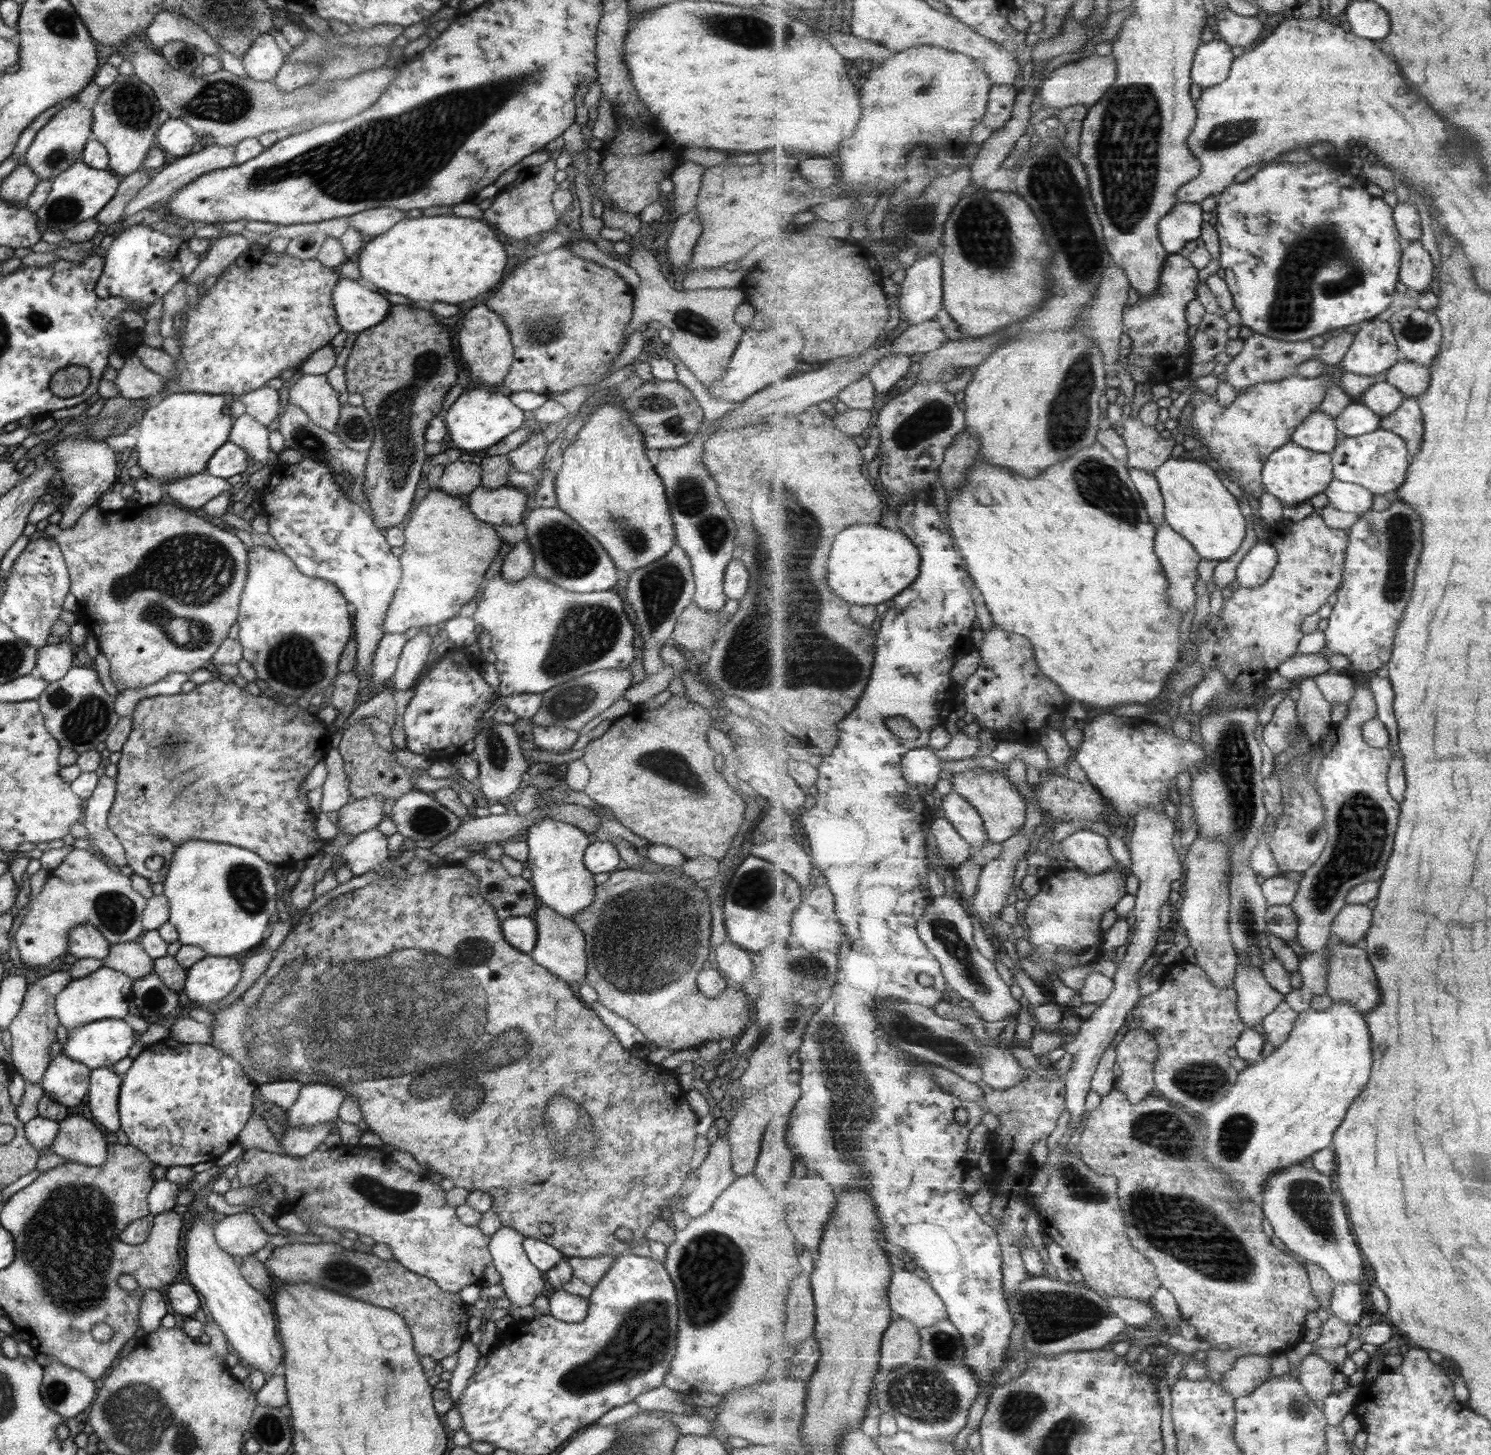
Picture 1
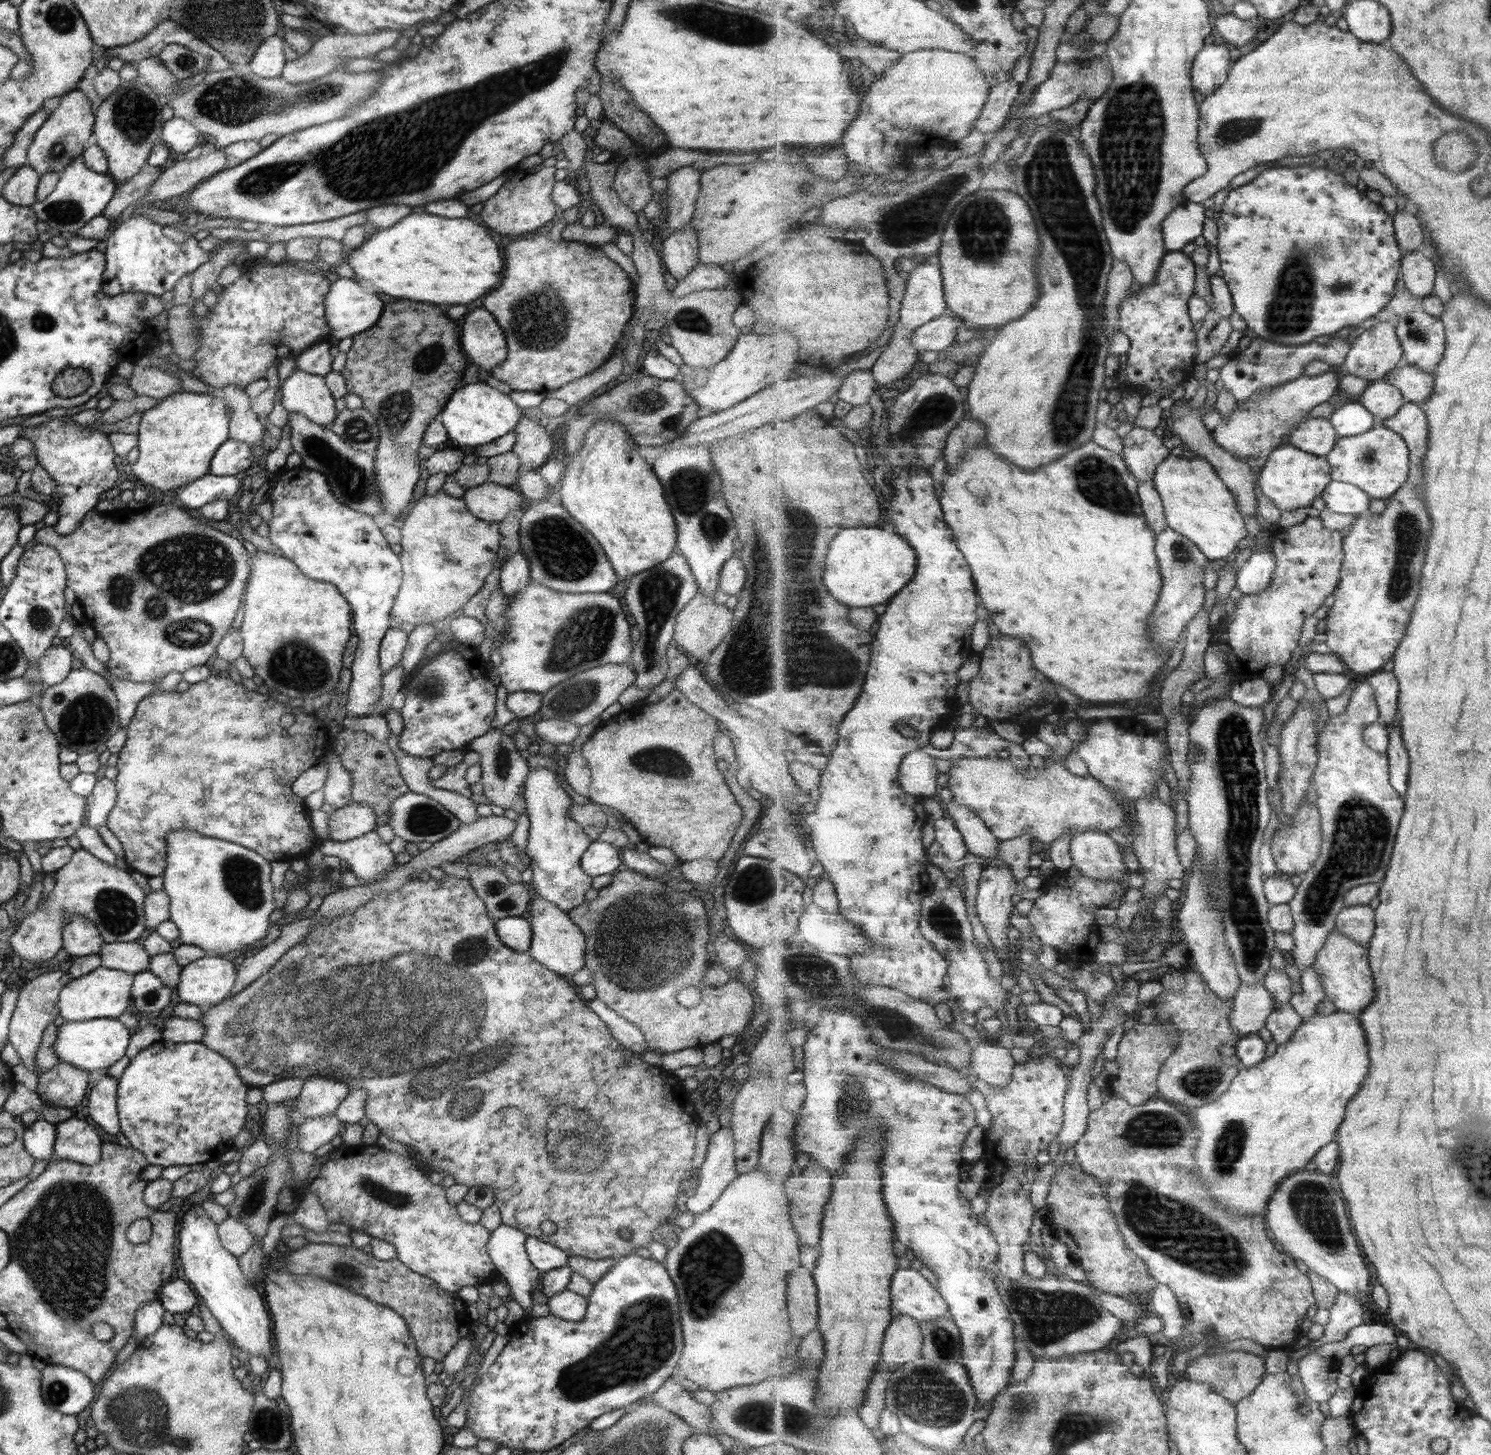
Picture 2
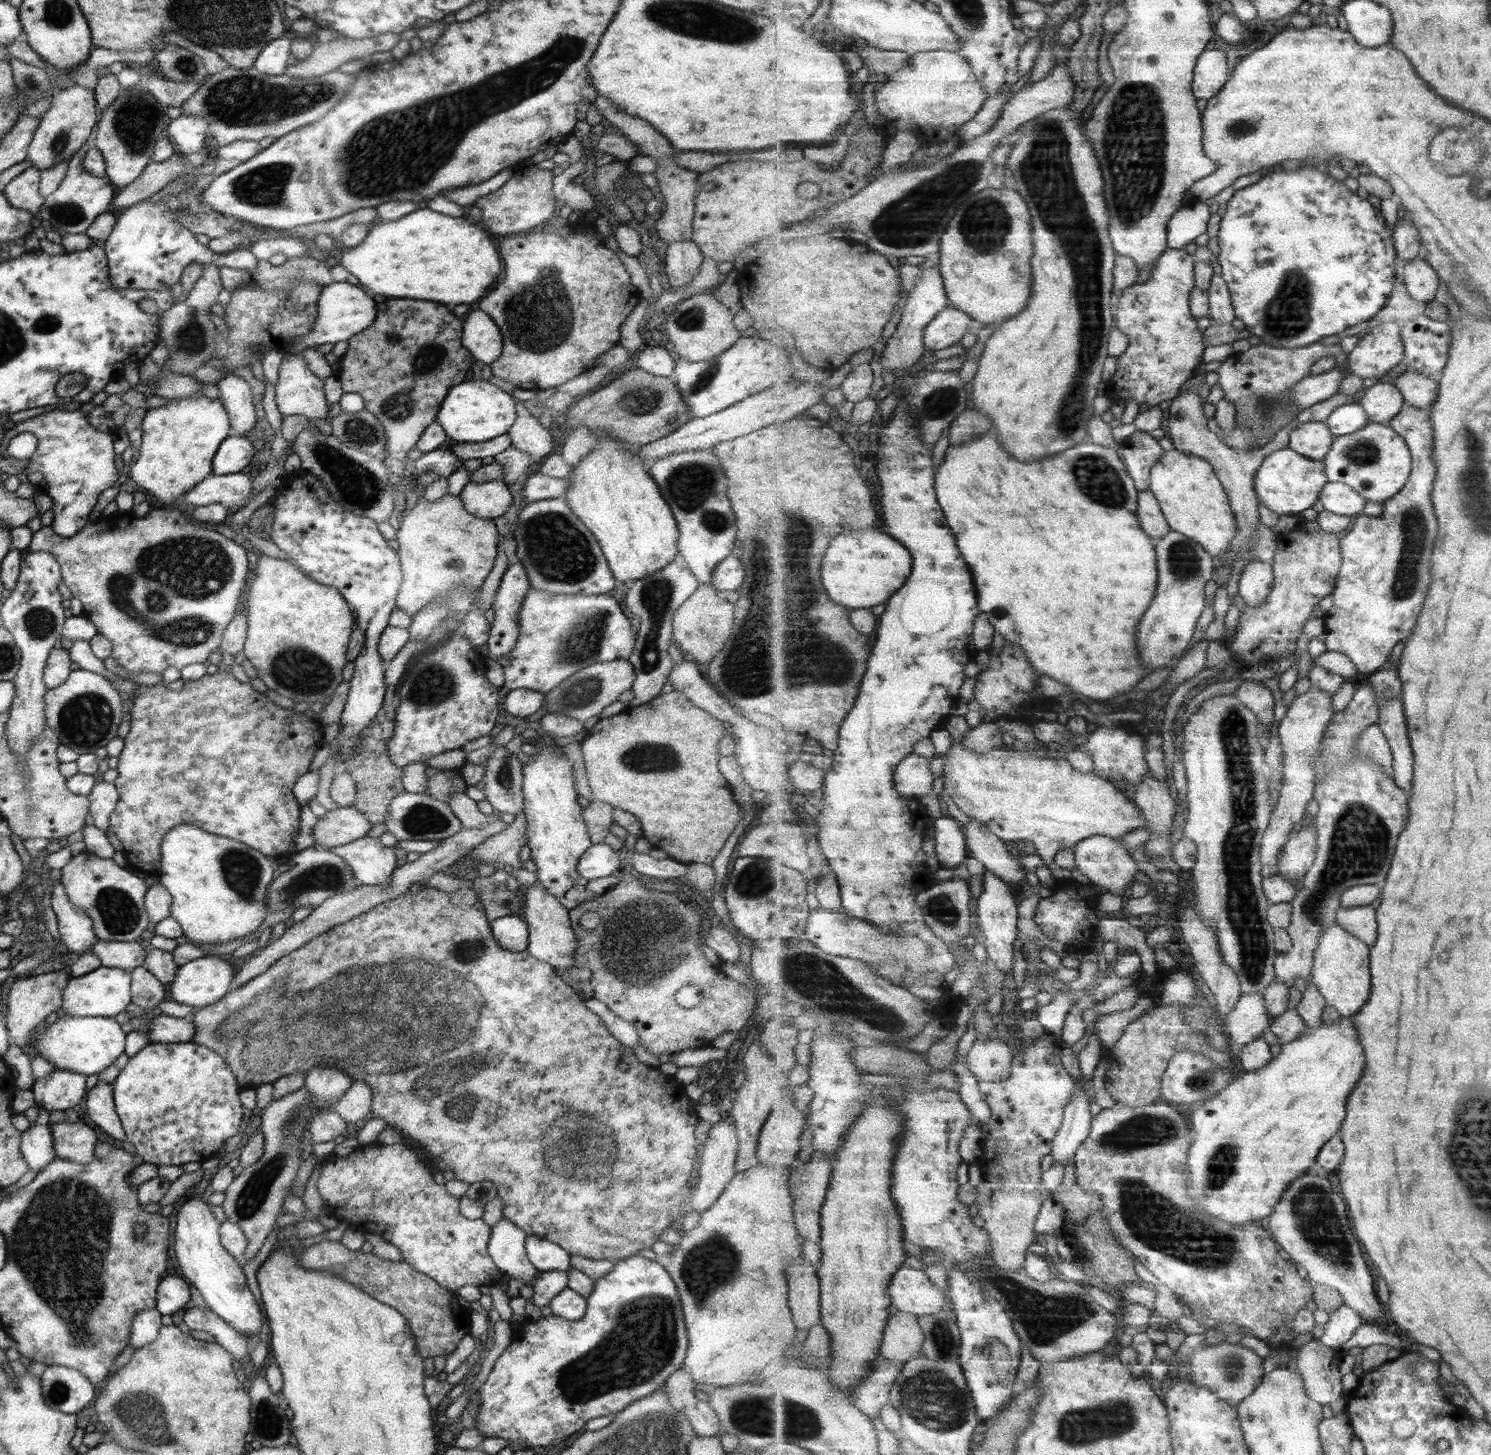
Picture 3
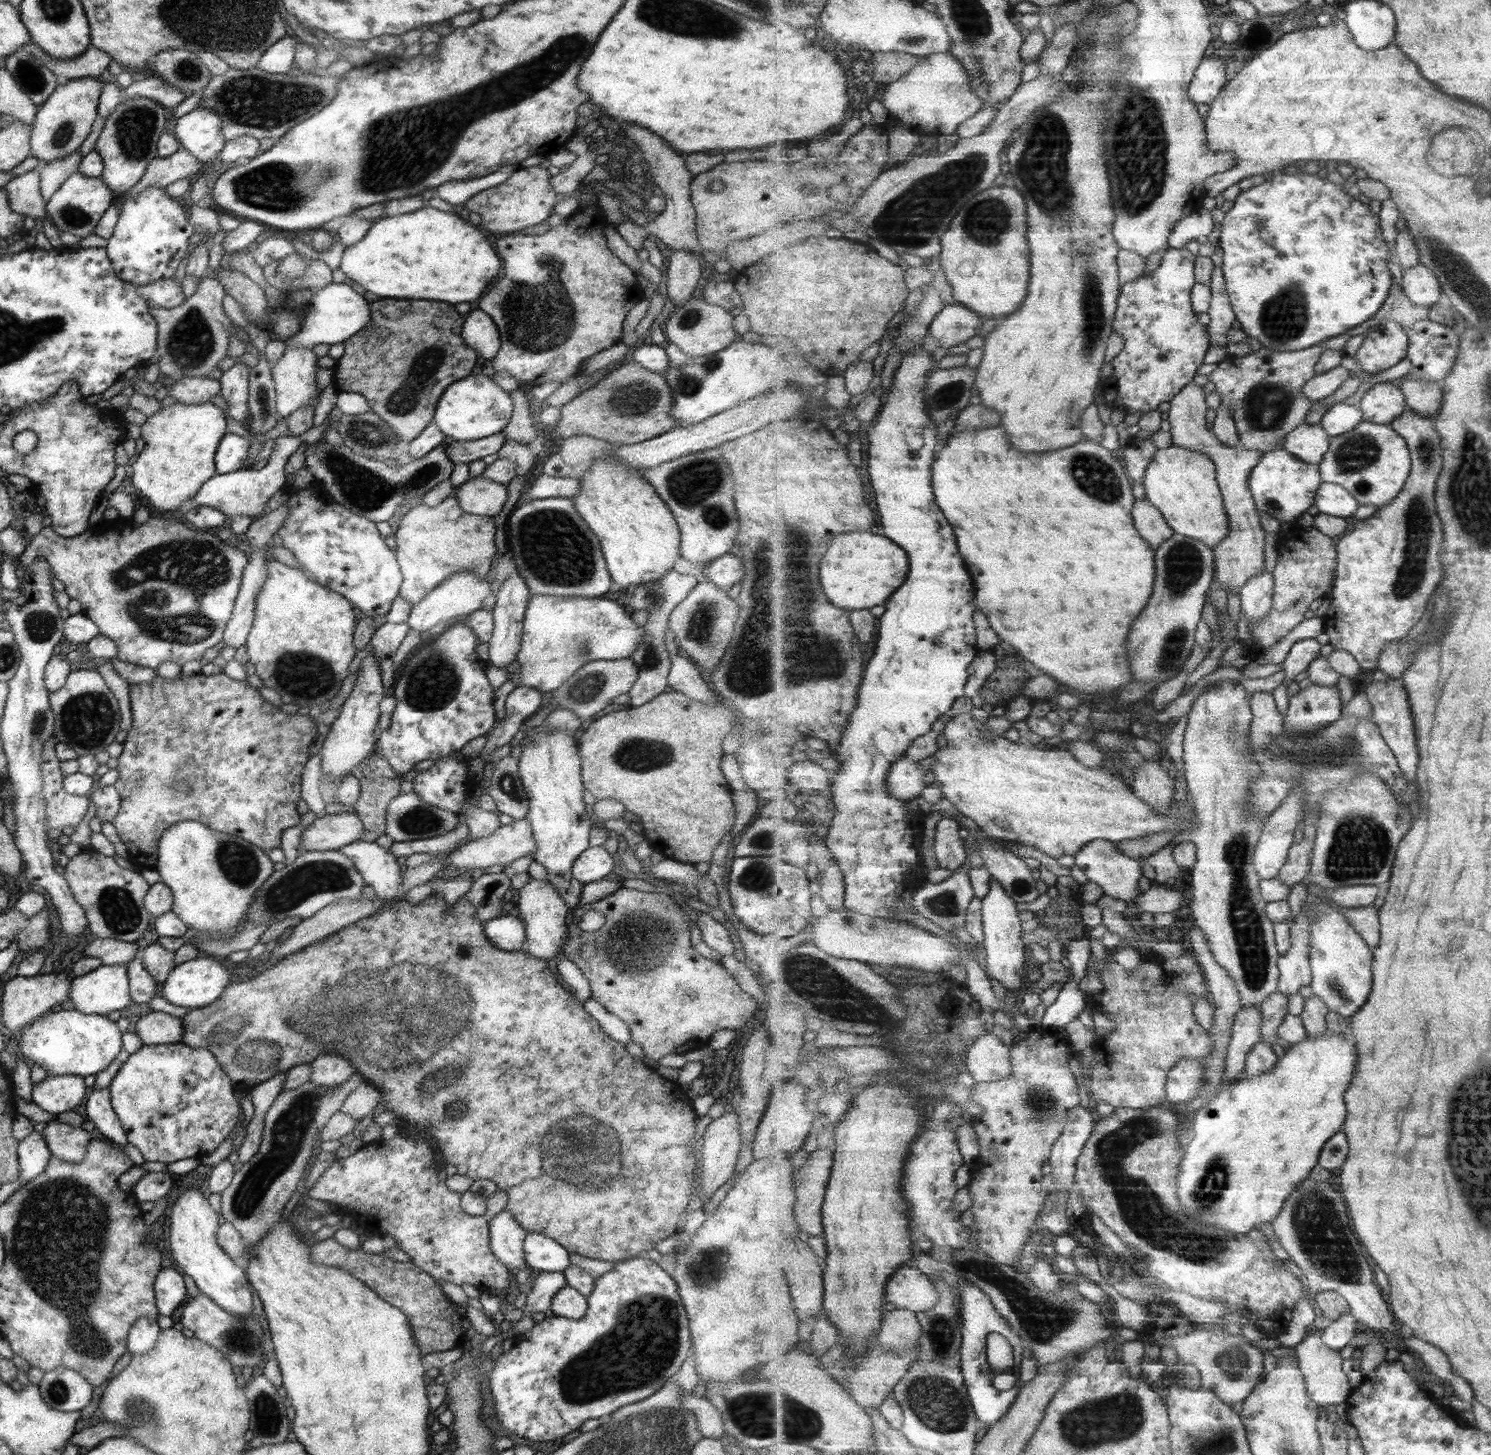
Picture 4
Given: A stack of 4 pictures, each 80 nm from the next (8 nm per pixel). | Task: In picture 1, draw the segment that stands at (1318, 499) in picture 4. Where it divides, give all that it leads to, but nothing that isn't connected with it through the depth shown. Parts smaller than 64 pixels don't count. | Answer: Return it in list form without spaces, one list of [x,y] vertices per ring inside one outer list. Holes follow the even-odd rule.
[[[1334,478],[1324,494],[1334,508],[1343,512],[1362,515],[1369,512],[1373,506],[1374,494],[1362,484],[1343,482]]]

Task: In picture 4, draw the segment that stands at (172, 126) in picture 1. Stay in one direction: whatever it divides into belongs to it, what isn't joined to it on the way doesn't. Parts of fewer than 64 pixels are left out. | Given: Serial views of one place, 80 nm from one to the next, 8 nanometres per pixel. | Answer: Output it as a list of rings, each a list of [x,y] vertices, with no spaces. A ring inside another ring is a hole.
[[[195,107],[176,120],[171,132],[183,150],[199,162],[209,162],[219,155],[224,145],[222,120],[214,110]]]

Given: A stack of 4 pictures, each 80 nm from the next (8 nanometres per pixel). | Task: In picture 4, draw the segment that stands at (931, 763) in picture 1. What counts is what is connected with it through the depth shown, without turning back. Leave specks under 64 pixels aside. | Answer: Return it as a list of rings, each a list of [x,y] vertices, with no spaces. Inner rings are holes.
[[[904,757],[892,764],[887,777],[887,788],[891,796],[905,801],[921,796],[926,787],[927,772],[923,772],[917,762]]]

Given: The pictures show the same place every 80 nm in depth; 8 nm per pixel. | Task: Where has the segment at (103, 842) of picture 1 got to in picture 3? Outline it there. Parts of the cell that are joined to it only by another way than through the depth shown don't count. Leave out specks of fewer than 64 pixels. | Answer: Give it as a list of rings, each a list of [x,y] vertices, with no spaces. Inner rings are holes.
[[[101,781],[93,785],[88,798],[88,813],[93,818],[93,826],[101,829],[105,834],[109,829],[109,814],[118,803],[118,792],[114,783]]]

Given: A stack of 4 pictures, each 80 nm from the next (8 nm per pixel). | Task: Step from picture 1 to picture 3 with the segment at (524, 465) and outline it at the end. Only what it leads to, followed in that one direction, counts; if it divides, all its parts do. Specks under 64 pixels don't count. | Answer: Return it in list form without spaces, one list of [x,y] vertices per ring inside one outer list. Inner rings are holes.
[[[519,400],[515,402],[515,420],[507,430],[510,445],[518,451],[526,452],[530,462],[538,461],[551,450],[551,436],[542,428],[535,416],[531,416]]]

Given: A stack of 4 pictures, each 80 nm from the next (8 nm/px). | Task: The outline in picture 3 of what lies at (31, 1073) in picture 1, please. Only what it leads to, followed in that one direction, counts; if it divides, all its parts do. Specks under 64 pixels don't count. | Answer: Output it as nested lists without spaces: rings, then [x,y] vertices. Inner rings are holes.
[[[52,971],[39,976],[15,979],[7,992],[4,1016],[11,1044],[19,1048],[29,1046],[34,1032],[42,1026],[45,1017],[62,1006],[62,992],[70,978],[64,971]]]

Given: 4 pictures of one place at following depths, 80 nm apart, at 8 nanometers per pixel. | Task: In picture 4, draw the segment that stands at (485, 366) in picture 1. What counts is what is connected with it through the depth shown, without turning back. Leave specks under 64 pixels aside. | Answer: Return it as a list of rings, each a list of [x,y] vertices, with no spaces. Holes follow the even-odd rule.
[[[473,310],[465,316],[460,337],[469,348],[485,360],[493,360],[499,350],[499,333],[490,316]]]

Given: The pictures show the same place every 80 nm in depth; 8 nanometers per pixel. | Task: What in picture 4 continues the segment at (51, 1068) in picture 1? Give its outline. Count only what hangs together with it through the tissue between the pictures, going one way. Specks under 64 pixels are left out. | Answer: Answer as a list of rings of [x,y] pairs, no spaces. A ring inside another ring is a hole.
[[[47,1076],[39,1083],[32,1083],[32,1102],[47,1114],[59,1115],[73,1111],[80,1104],[85,1087],[80,1076]]]

